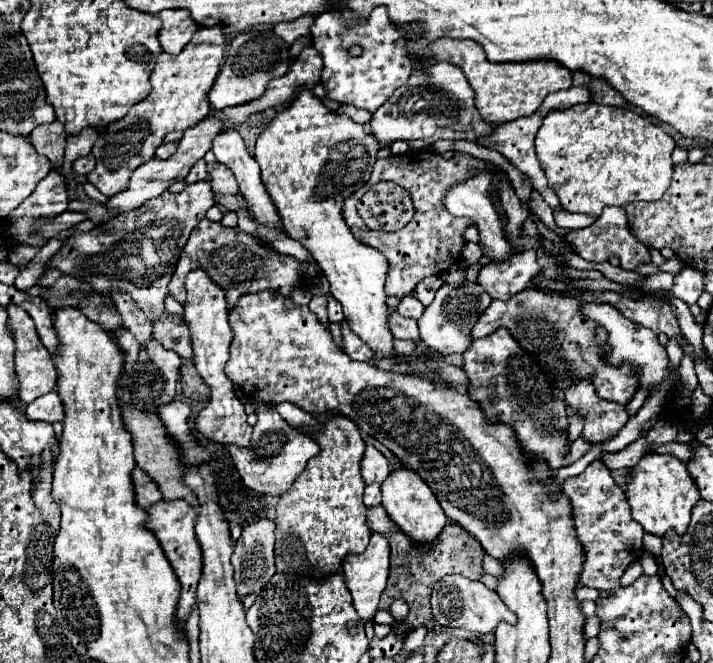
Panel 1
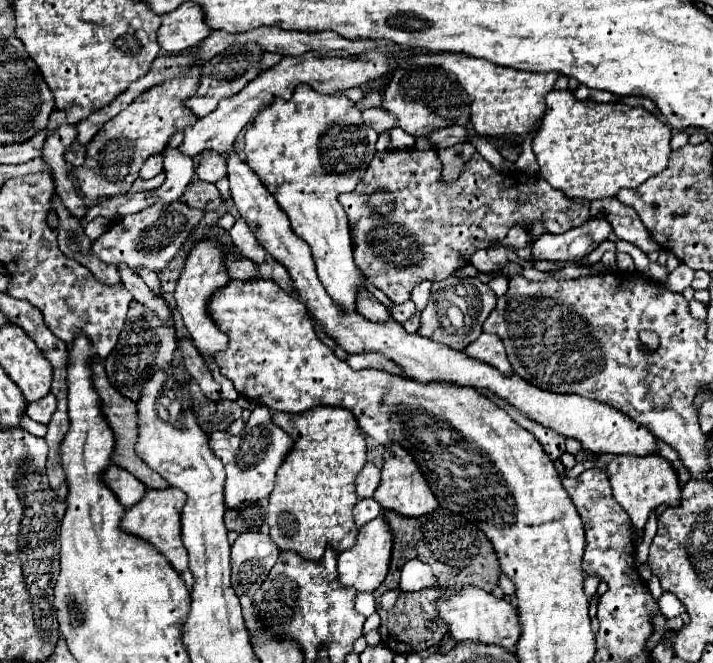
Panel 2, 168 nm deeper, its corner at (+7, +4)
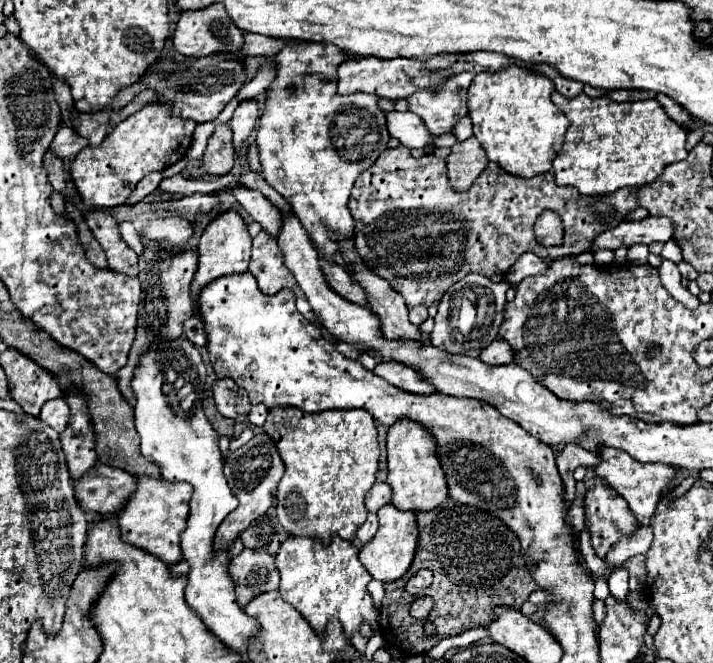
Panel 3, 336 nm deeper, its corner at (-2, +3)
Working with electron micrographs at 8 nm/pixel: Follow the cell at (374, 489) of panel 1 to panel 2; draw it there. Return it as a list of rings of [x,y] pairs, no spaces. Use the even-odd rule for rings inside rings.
[[[372,498],[358,500],[358,504],[354,508],[354,522],[356,522],[358,528],[362,528],[366,522],[370,522],[372,518],[376,518],[380,512],[382,512],[382,508]]]

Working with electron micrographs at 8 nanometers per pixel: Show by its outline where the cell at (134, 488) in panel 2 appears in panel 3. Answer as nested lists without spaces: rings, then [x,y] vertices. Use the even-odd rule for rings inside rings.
[[[99,463],[87,471],[87,475],[83,475],[79,487],[75,487],[75,497],[79,499],[81,507],[89,511],[115,515],[127,505],[135,491],[137,477],[123,469]]]

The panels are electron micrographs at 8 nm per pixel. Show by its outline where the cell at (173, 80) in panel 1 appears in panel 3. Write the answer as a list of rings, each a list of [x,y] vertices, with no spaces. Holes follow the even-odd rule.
[[[149,103],[119,127],[113,127],[99,147],[85,147],[71,165],[71,177],[83,201],[89,207],[123,205],[147,173],[161,171],[187,155],[195,125],[193,119],[171,115],[169,103]]]

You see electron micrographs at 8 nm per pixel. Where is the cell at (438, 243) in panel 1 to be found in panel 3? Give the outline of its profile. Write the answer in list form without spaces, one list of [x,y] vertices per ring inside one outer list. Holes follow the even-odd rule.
[[[399,145],[397,149],[383,151],[373,167],[359,175],[349,197],[349,211],[355,219],[355,249],[361,255],[363,263],[369,267],[369,271],[383,277],[397,293],[401,293],[407,307],[411,309],[415,305],[429,307],[431,303],[439,303],[443,293],[467,273],[479,273],[485,277],[491,277],[495,273],[505,275],[525,251],[533,251],[541,259],[557,259],[587,251],[591,235],[597,235],[607,227],[615,227],[615,223],[621,223],[625,215],[637,207],[635,191],[637,187],[625,187],[615,191],[615,195],[583,197],[579,195],[579,191],[575,191],[575,187],[557,187],[551,171],[535,175],[531,179],[523,179],[503,171],[497,163],[489,163],[469,191],[457,193],[447,187],[445,159],[439,159],[435,155],[423,155],[415,159],[407,147]],[[543,209],[555,211],[565,223],[565,241],[557,247],[543,247],[535,239],[533,225]]]

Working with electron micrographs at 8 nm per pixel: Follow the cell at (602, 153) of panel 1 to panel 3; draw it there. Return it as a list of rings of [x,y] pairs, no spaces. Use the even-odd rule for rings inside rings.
[[[553,93],[551,101],[567,115],[571,121],[561,151],[553,159],[553,173],[555,181],[559,185],[571,185],[577,187],[581,195],[609,195],[623,187],[639,187],[645,183],[653,183],[659,175],[663,175],[665,167],[681,161],[687,157],[685,149],[685,131],[681,125],[677,125],[673,119],[669,119],[663,111],[663,107],[655,99],[647,101],[627,101],[617,103],[607,97],[591,99],[585,93],[579,93],[573,99],[563,97],[561,93]]]

